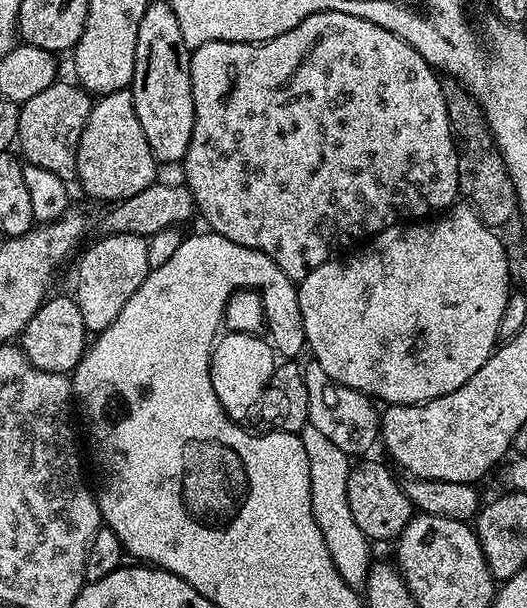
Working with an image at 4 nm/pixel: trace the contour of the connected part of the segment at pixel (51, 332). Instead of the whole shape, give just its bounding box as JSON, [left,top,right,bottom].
[20,296,88,374]

